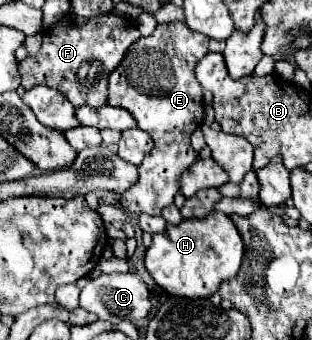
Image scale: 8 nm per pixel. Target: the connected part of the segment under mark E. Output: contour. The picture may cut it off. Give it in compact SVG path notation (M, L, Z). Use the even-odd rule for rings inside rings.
M164 23L152 35L138 39L108 79L108 105L130 111L138 127L154 141L154 149L138 165L138 181L118 199L120 207L128 213L160 215L164 207L174 203L174 195L180 189L180 171L198 159L198 153L190 145L190 135L204 121L204 103L194 67L206 53L206 35L192 31L186 23Z

